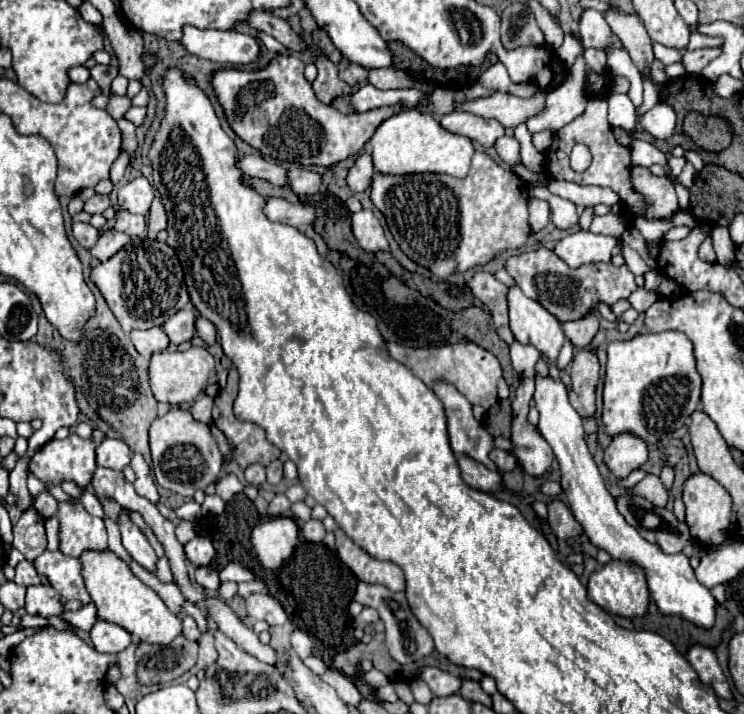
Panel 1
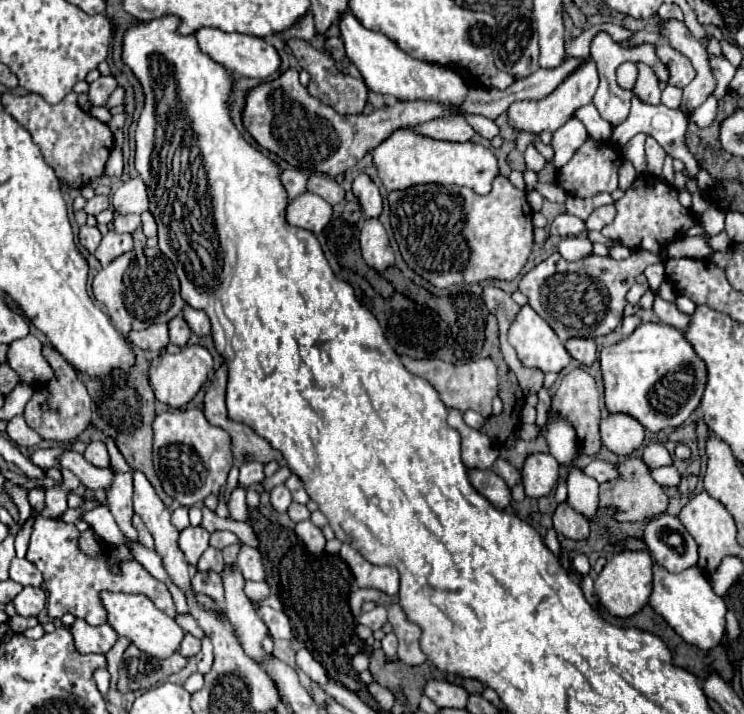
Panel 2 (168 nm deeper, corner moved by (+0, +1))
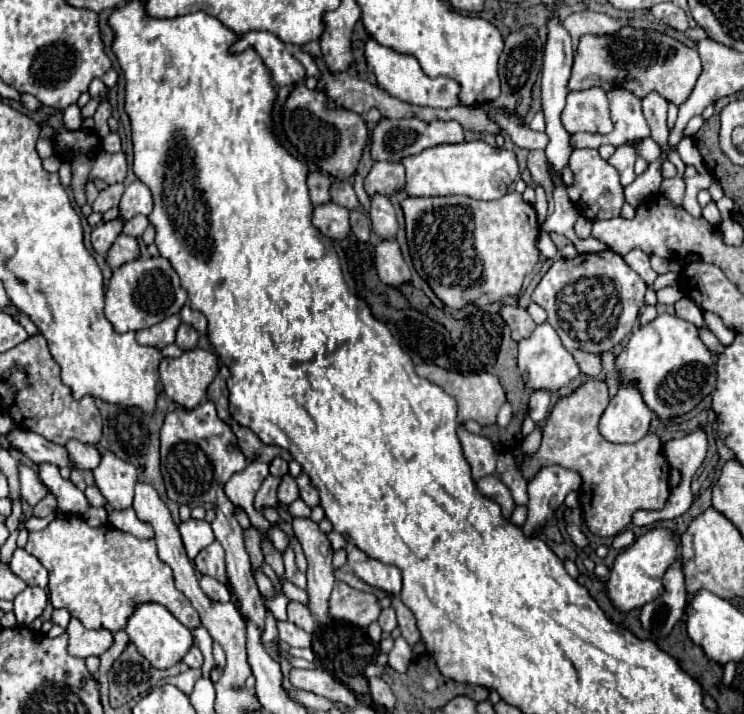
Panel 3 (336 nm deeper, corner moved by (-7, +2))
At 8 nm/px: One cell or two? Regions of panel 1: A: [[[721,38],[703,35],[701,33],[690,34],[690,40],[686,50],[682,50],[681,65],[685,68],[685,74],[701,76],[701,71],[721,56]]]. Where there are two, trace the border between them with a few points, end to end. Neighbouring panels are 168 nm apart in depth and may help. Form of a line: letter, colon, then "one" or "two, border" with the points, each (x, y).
A: two, border (720, 47), (701, 47), (686, 50)

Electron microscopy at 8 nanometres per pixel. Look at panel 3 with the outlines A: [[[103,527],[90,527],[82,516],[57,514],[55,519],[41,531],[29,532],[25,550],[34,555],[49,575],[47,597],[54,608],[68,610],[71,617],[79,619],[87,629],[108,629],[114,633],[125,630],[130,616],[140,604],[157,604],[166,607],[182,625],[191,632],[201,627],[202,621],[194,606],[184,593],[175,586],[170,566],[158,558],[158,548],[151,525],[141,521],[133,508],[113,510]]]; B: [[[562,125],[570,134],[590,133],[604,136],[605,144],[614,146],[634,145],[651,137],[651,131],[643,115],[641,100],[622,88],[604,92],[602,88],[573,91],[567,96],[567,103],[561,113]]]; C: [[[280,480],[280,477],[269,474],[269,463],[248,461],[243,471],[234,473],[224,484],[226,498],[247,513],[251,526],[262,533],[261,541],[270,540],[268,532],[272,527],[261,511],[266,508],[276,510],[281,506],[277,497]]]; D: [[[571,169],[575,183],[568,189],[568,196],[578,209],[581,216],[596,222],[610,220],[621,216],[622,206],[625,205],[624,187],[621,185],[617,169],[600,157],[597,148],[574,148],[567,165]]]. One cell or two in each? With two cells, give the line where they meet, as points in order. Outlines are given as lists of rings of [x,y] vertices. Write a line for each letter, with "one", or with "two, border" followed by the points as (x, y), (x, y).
A: two, border (109, 525), (113, 525), (139, 538), (152, 538)
B: two, border (607, 92), (606, 97), (613, 126), (604, 136)
C: two, border (268, 473), (261, 482), (253, 499), (253, 506), (260, 512)
D: one

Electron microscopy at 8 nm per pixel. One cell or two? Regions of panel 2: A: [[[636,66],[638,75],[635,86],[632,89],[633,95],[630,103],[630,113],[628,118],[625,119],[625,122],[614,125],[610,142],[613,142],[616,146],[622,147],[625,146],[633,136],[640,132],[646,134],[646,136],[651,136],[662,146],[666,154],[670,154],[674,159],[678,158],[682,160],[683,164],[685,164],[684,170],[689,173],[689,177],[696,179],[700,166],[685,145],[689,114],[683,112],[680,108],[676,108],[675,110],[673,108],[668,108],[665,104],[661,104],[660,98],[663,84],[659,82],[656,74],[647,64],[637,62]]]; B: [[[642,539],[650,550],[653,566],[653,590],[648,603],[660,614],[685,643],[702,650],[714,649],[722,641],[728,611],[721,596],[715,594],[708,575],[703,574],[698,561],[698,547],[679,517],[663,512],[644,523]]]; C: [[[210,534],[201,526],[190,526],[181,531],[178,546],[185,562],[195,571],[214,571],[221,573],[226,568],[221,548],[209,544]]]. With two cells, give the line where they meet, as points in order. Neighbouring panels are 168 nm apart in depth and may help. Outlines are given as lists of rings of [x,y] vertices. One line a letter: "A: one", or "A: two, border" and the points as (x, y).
A: two, border (633, 94), (647, 103), (659, 103)
B: two, border (652, 559), (658, 561), (671, 572), (679, 572), (688, 566), (696, 565)
C: two, border (209, 544), (200, 557), (193, 568)

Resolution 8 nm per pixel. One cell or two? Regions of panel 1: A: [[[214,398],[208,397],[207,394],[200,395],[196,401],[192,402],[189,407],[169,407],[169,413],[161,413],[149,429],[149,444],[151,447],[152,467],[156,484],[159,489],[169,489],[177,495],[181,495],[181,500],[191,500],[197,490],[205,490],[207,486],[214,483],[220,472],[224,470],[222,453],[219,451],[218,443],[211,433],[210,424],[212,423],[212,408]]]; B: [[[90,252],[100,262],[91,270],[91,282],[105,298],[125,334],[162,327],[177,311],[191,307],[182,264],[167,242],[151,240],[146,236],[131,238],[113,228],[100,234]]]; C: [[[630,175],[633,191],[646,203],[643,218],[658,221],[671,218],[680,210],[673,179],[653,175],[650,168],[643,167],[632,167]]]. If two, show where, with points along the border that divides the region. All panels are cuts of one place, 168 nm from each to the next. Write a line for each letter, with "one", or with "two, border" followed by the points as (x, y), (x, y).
A: two, border (189, 407), (190, 413), (194, 418), (209, 425)
B: two, border (132, 240), (108, 259), (100, 262)
C: one

